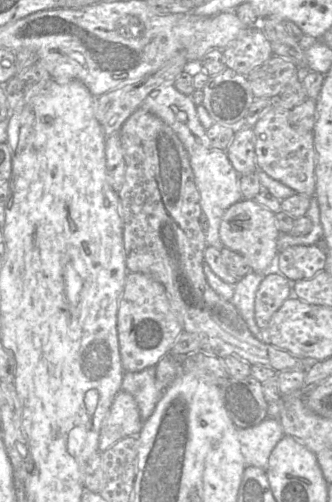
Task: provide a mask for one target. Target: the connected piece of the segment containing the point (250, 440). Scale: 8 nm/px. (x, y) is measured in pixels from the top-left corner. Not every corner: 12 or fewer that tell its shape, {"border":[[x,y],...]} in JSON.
{"border":[[267,417],[236,428],[246,465],[266,471],[284,436],[280,421]]}

